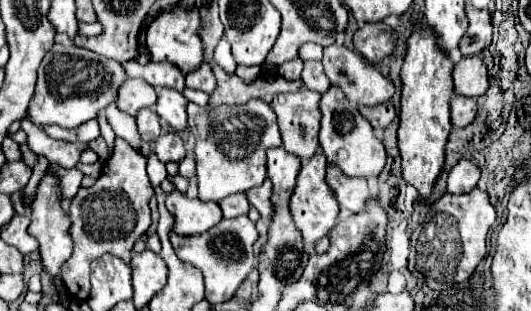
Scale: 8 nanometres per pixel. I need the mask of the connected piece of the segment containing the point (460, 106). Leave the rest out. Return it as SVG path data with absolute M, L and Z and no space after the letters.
M456 95L450 103L450 109L452 109L452 125L454 127L466 127L476 117L476 99Z

